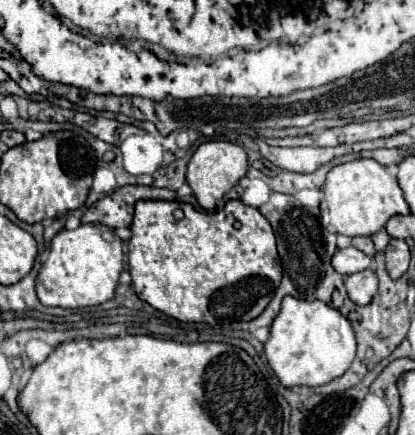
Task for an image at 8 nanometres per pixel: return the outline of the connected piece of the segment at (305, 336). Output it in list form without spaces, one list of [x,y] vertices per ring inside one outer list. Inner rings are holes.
[[[285,297],[271,325],[265,355],[283,387],[325,385],[349,369],[355,359],[355,335],[347,317],[323,301],[301,301]]]

